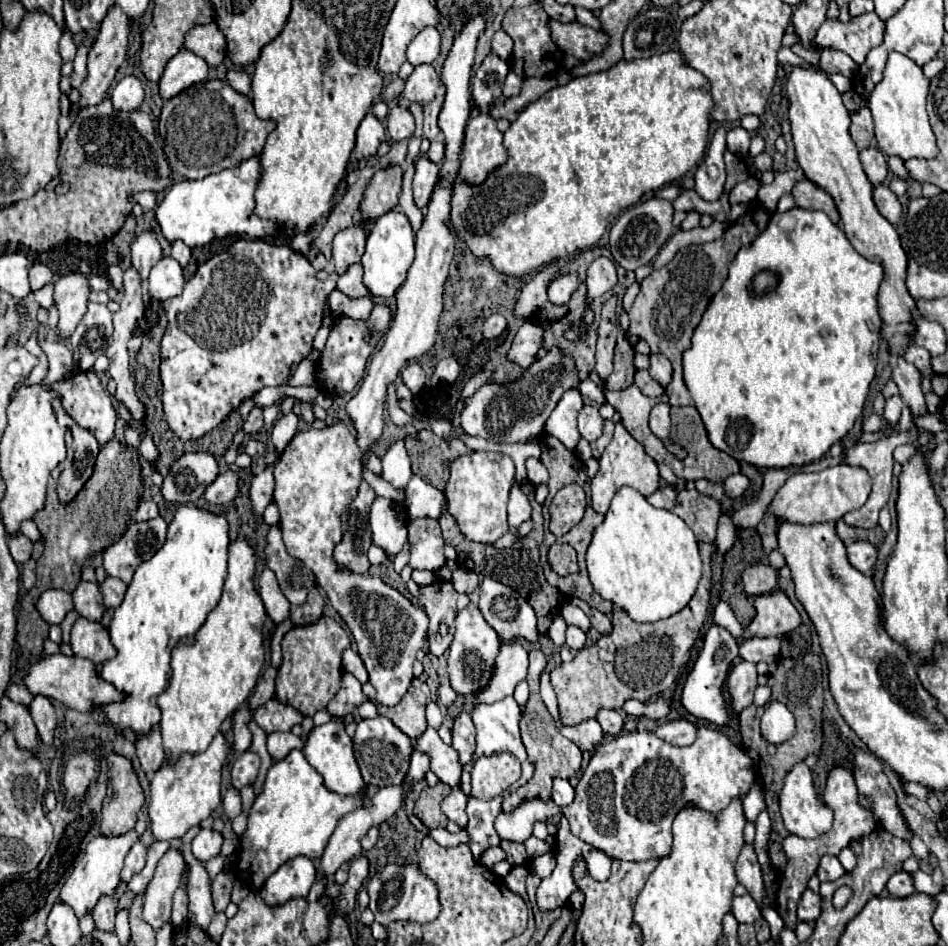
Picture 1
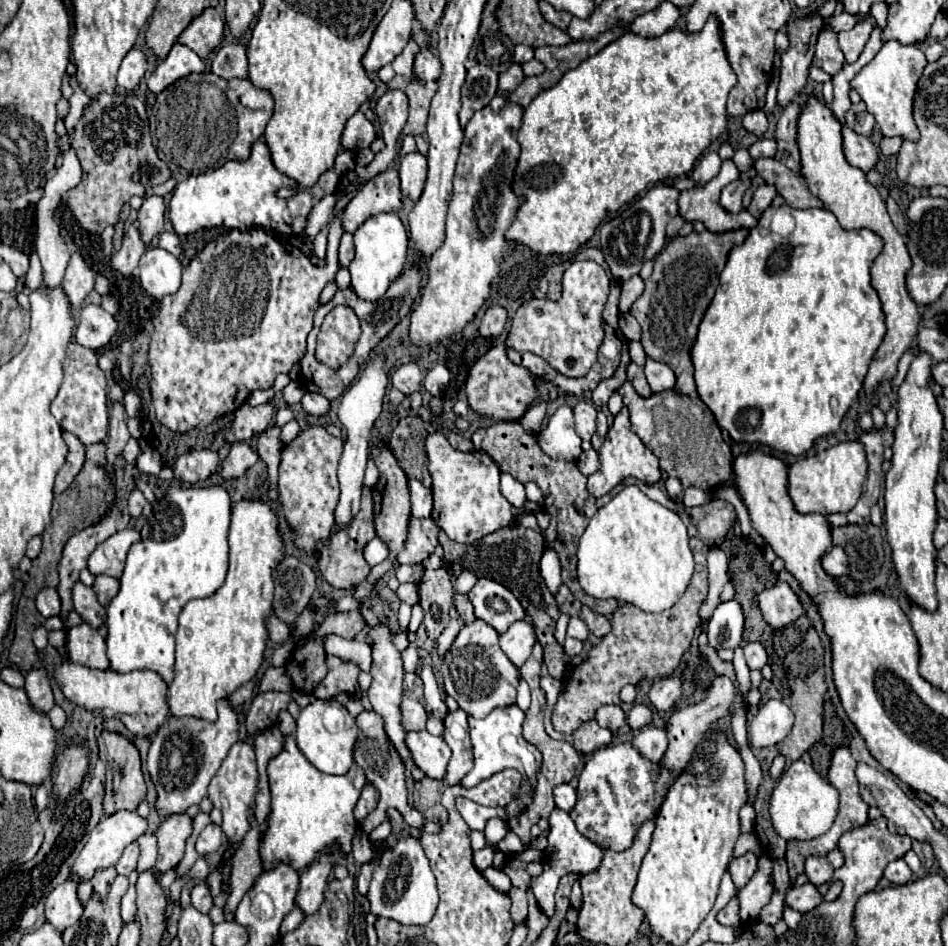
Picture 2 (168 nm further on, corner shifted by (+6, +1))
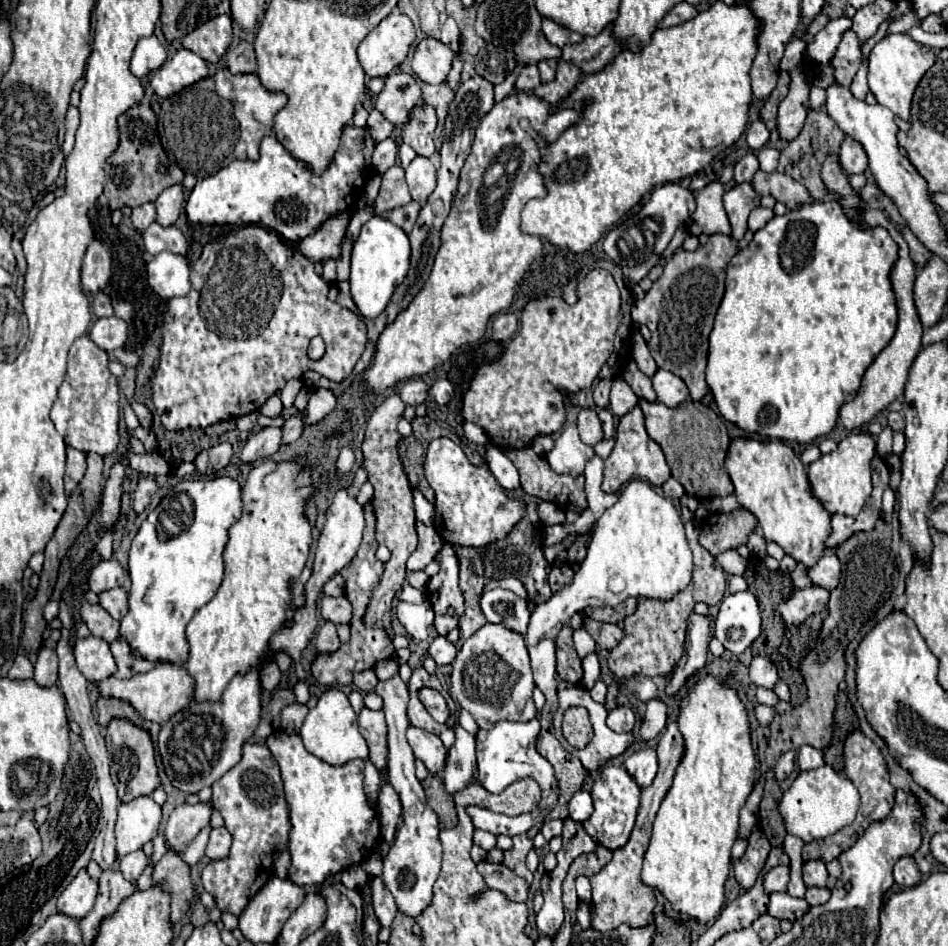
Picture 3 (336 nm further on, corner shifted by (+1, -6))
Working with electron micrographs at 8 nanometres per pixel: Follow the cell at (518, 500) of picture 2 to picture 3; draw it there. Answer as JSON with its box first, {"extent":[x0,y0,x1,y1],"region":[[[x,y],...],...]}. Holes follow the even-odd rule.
{"extent":[484,445,520,491],"region":[[[486,445],[486,455],[484,455],[490,471],[494,473],[494,477],[498,479],[498,483],[506,489],[512,491],[516,487],[520,487],[520,479],[518,479],[518,471],[514,467],[514,463],[494,445]]]}

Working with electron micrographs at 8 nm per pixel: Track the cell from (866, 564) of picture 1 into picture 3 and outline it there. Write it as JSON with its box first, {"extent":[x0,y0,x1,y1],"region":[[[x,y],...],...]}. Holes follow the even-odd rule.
{"extent":[806,553,840,591],"region":[[[824,553],[818,559],[818,563],[808,569],[806,575],[812,581],[812,585],[832,591],[840,581],[840,561],[838,561],[836,553]]]}

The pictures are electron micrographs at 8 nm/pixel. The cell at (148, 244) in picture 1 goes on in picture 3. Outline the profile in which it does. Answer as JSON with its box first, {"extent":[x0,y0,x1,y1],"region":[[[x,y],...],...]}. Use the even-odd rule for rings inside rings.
{"extent":[154,183,184,225],"region":[[[180,183],[166,187],[158,195],[158,199],[154,201],[156,203],[156,211],[158,211],[158,219],[156,221],[162,223],[162,225],[174,225],[178,215],[180,215],[182,201],[184,201],[184,187]]]}

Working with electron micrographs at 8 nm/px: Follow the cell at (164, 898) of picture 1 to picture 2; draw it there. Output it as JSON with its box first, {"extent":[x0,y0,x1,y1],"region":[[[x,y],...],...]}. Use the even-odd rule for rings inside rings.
{"extent":[153,814,191,876],"region":[[[173,814],[165,818],[157,830],[159,840],[159,856],[153,870],[161,876],[163,872],[175,868],[185,850],[185,840],[191,836],[191,820],[187,814]]]}

